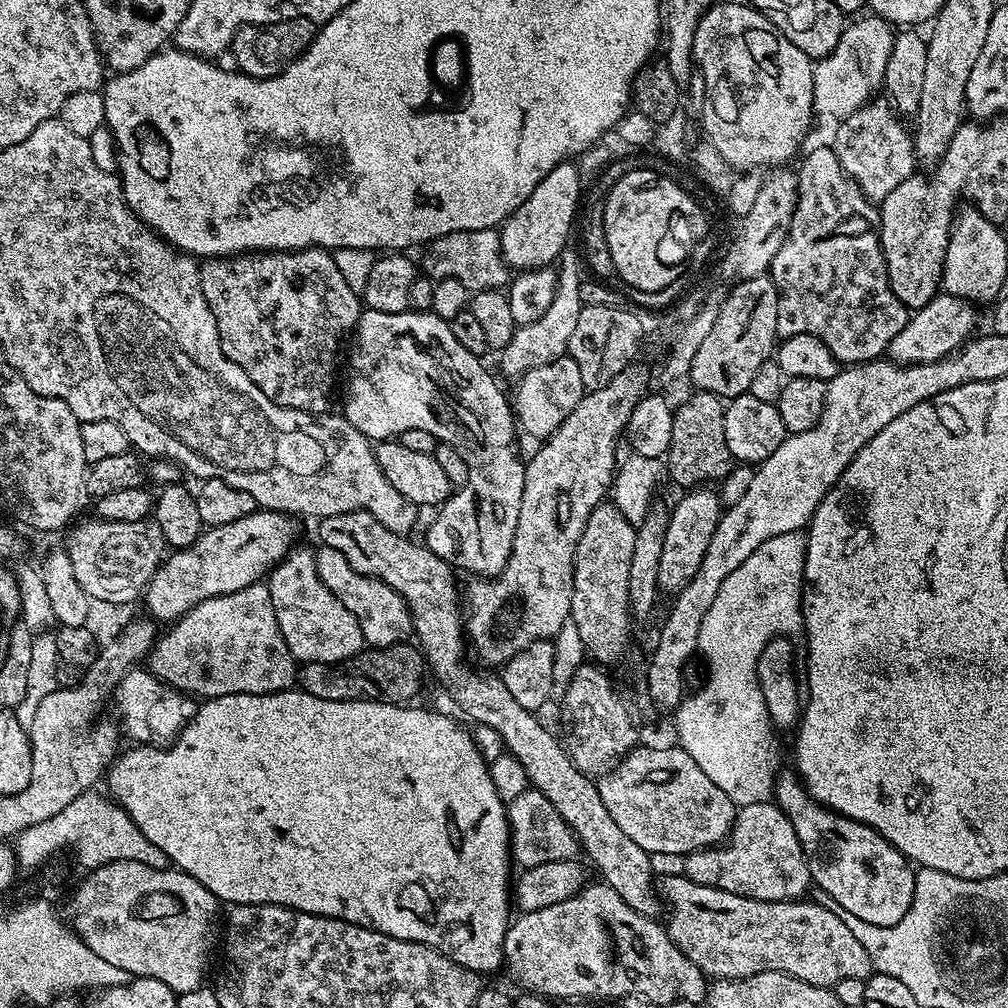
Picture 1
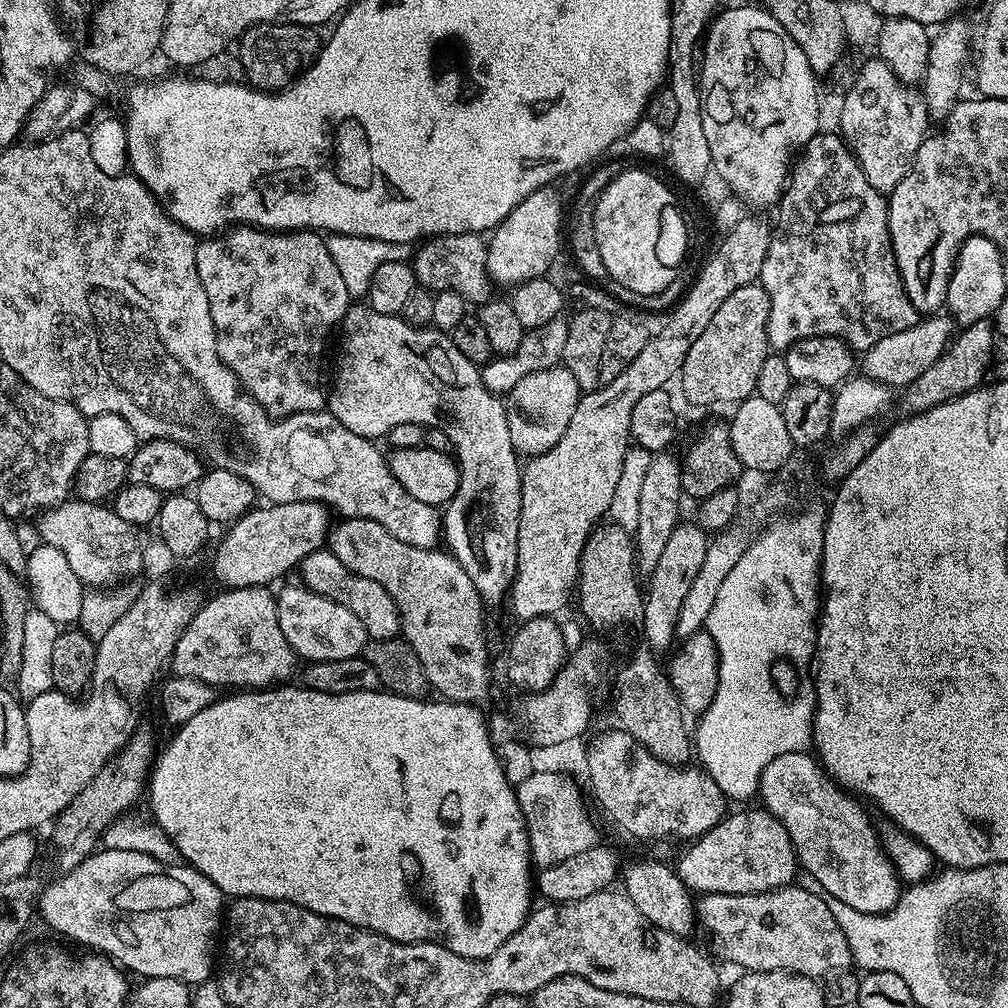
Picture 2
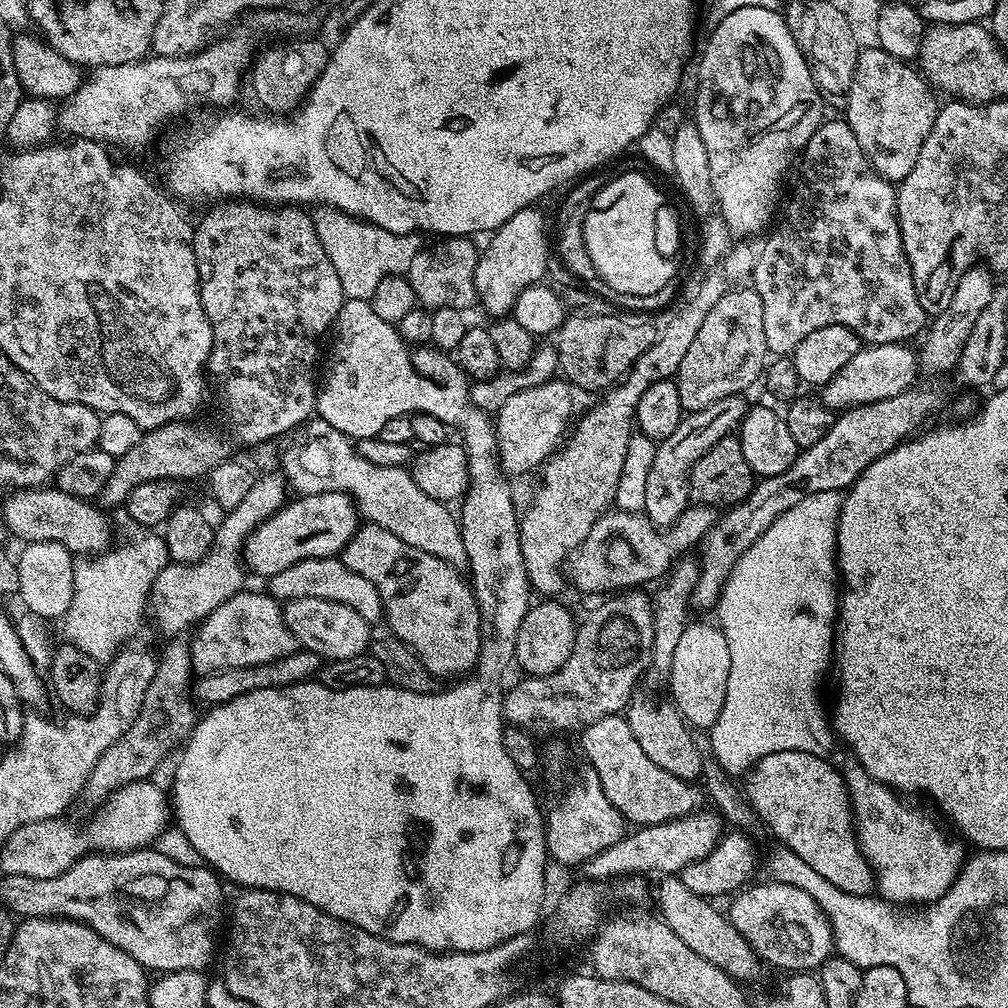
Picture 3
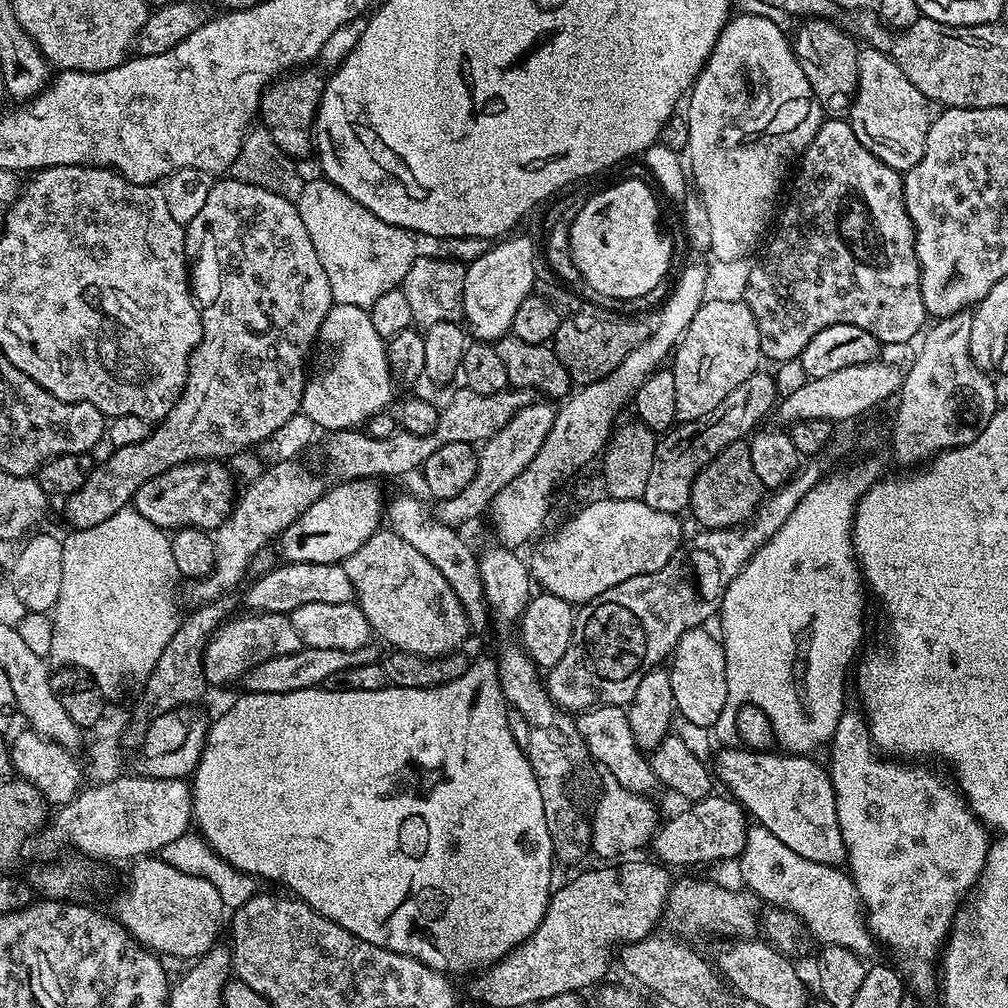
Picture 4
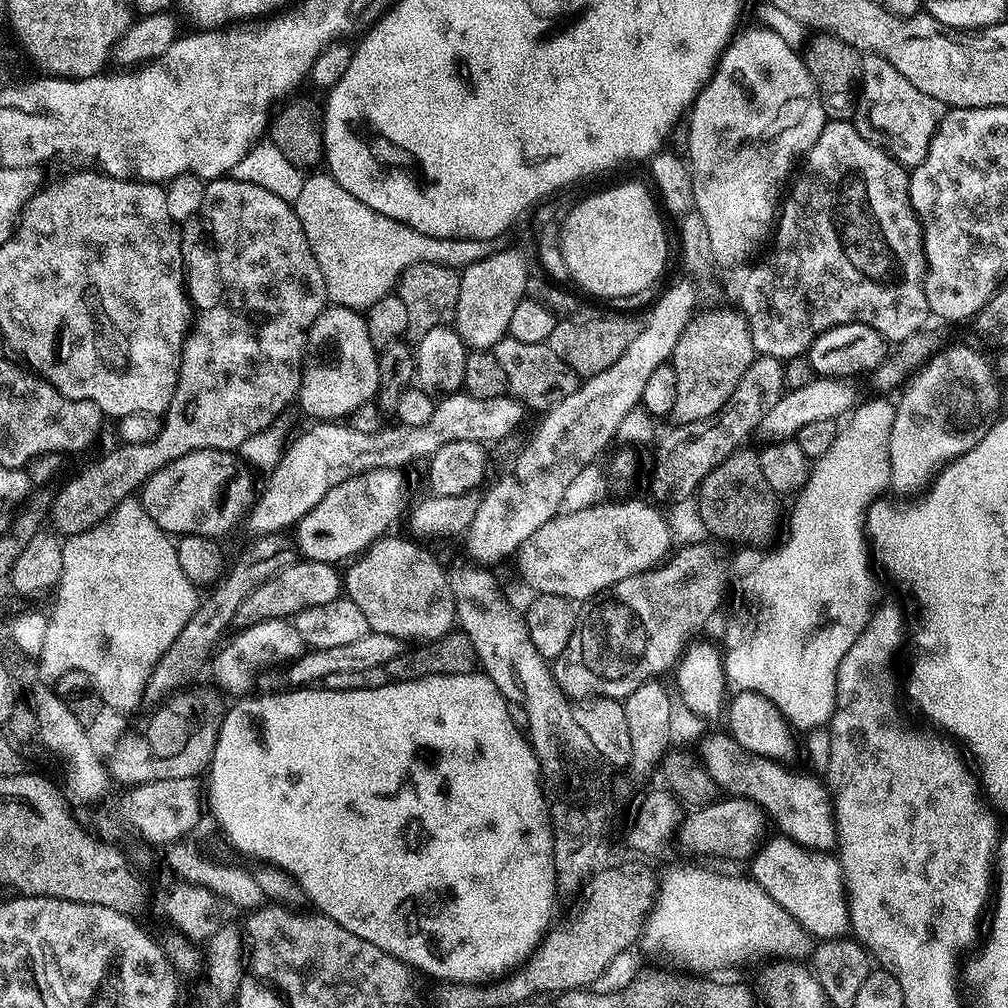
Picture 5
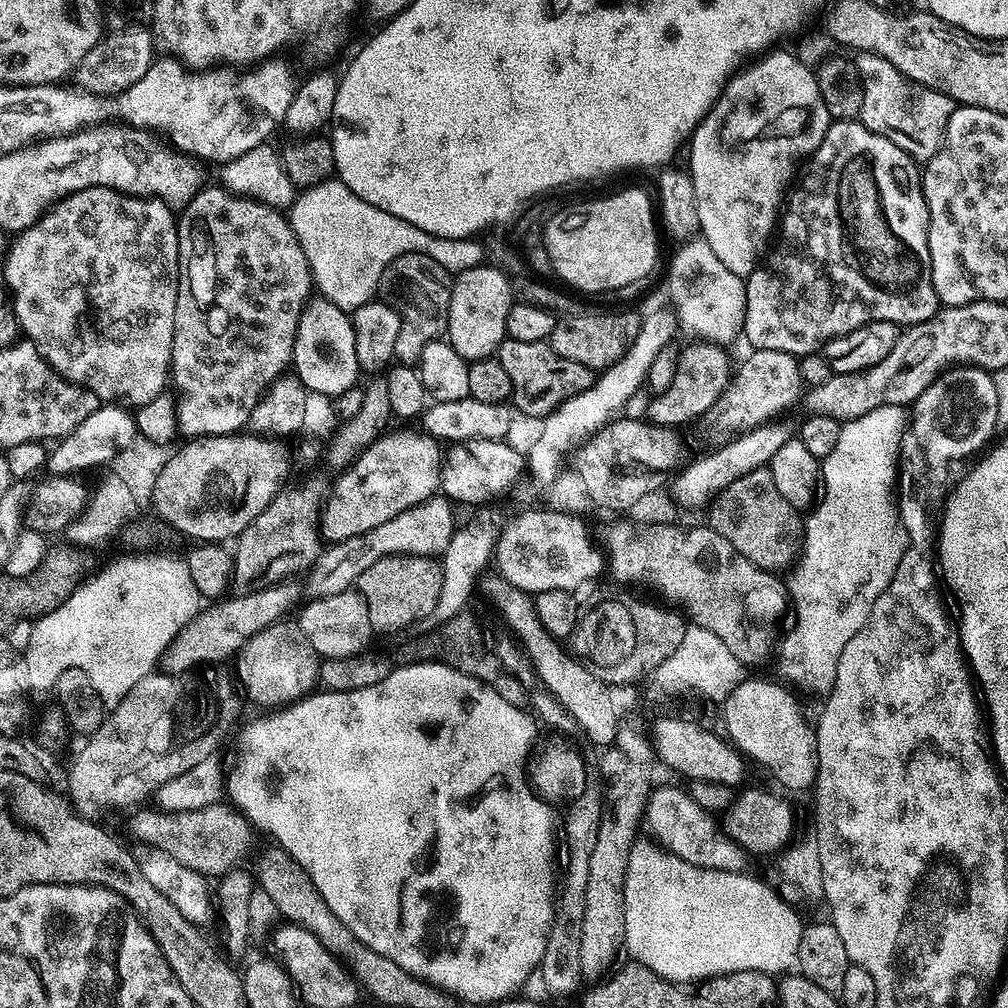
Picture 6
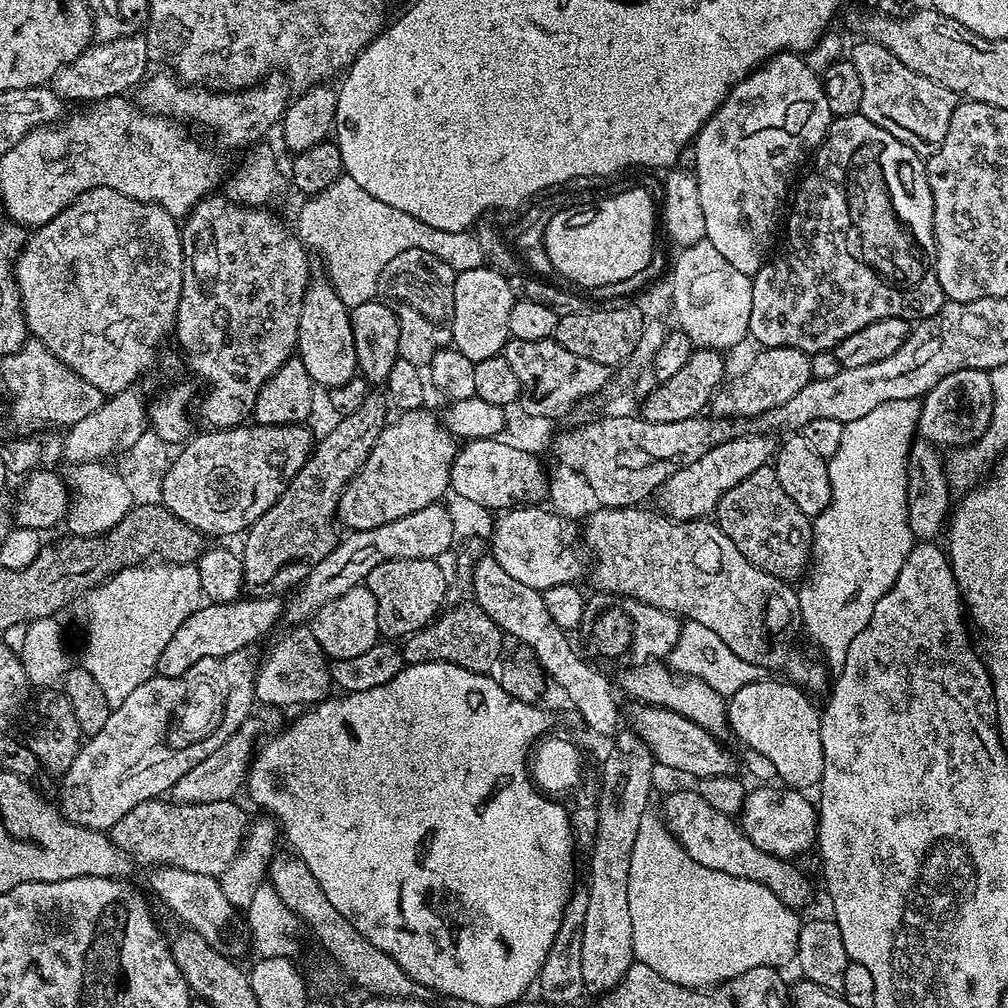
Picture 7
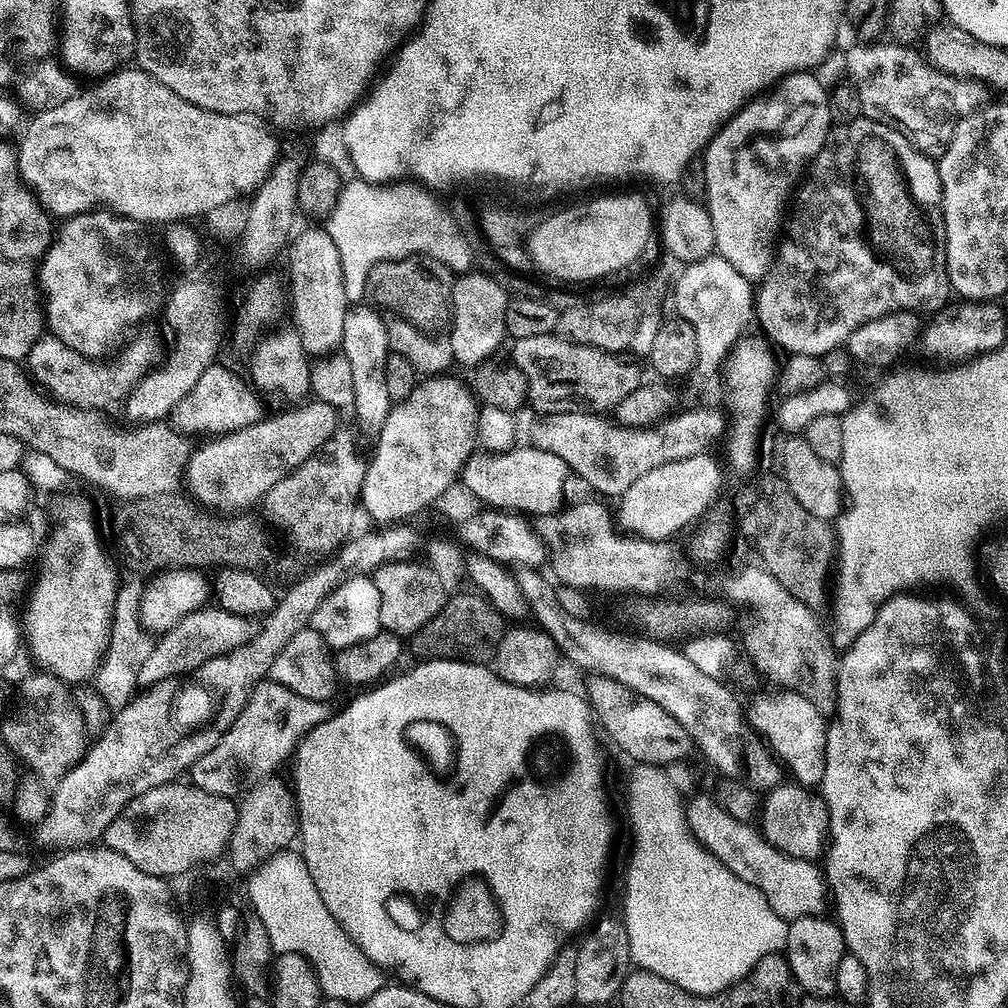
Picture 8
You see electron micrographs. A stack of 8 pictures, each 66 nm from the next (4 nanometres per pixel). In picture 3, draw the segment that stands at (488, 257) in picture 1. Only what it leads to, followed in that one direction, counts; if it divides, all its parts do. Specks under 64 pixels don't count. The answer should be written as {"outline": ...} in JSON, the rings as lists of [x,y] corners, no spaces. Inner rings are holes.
{"outline":[[[449,236],[437,239],[436,244],[424,246],[414,257],[407,270],[408,281],[416,295],[417,305],[429,310],[437,308],[458,308],[469,310],[476,308],[476,287],[474,274],[478,259],[478,248],[467,236]]]}

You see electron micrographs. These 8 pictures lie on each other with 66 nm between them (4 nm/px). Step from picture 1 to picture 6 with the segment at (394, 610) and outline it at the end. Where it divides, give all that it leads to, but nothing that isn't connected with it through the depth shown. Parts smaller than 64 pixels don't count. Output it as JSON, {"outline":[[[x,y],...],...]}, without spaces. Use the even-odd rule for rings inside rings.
{"outline":[[[287,578],[279,584],[259,588],[257,592],[232,594],[229,600],[221,599],[218,602],[221,604],[210,609],[208,613],[205,611],[189,621],[160,657],[159,667],[167,675],[178,676],[191,673],[196,658],[204,658],[204,666],[219,665],[216,664],[219,660],[231,661],[254,634],[266,630],[271,624],[281,623],[287,617],[284,615],[301,603],[300,584],[297,580],[299,579]]]}

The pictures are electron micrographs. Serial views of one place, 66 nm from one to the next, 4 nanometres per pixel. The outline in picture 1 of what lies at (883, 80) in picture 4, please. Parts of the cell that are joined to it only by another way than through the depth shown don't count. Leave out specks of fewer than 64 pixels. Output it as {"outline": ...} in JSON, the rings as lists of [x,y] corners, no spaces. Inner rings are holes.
{"outline":[[[876,98],[835,125],[834,151],[838,162],[846,175],[873,202],[884,200],[886,194],[894,190],[894,186],[902,186],[902,182],[906,182],[906,178],[910,178],[917,171],[914,136],[909,125],[907,128],[903,123],[907,124],[891,104]]]}

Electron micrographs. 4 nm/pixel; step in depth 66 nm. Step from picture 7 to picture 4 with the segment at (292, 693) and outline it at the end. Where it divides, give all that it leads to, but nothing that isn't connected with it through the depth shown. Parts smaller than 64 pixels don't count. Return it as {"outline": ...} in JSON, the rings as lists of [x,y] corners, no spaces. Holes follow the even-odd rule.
{"outline":[[[282,612],[244,614],[241,620],[228,618],[213,632],[204,647],[204,679],[209,685],[224,684],[227,680],[239,681],[244,673],[279,655],[294,654],[302,645],[298,630],[294,630],[291,619]]]}

